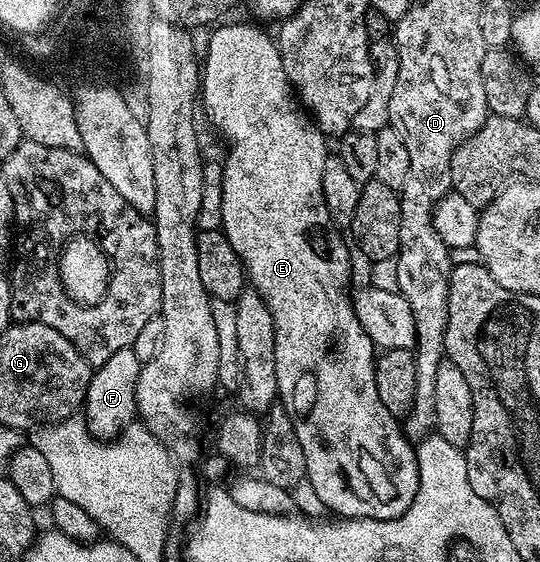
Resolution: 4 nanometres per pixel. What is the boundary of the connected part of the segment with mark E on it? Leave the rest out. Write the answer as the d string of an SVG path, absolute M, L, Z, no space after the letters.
M225 24L222 28L214 27L209 36L209 49L203 56L203 71L201 74L200 99L205 99L205 108L213 119L213 124L221 128L225 140L229 143L229 157L225 160L225 177L219 188L221 220L220 227L225 237L231 242L235 254L241 259L247 273L250 285L263 298L267 310L273 319L273 341L275 342L275 382L280 407L285 408L289 415L291 426L295 430L295 438L299 438L299 446L303 446L303 458L307 458L307 484L313 487L317 500L325 508L330 508L333 514L350 520L394 520L399 518L415 502L415 494L419 490L419 466L417 465L417 450L414 441L405 434L402 421L383 406L379 399L379 390L375 390L375 345L363 330L359 318L353 309L349 284L349 248L341 241L342 233L331 223L329 211L323 198L323 166L327 149L325 133L317 129L310 113L299 103L293 85L289 83L283 70L283 58L277 49L277 41L268 36L261 28L253 24Z

